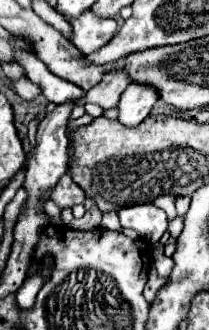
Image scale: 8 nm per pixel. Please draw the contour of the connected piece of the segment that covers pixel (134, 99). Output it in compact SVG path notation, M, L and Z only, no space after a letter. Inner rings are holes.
M132 82L124 90L124 96L120 98L120 104L118 104L120 116L118 116L118 120L124 126L138 126L150 114L150 110L158 102L158 98L160 98L160 94L154 86Z

